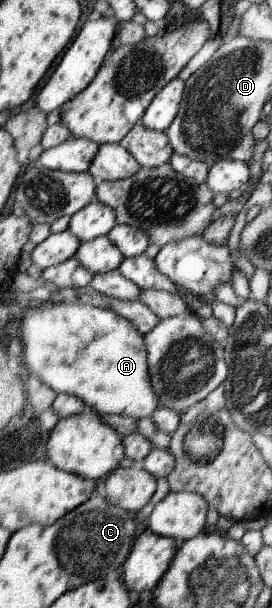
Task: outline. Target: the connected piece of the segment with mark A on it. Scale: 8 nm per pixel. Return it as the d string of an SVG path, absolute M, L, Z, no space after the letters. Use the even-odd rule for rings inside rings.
M47 302L20 314L22 363L27 374L39 377L55 393L78 397L88 409L101 415L152 418L159 409L153 391L144 335L133 322L108 308ZM93 397L93 403L87 399Z

